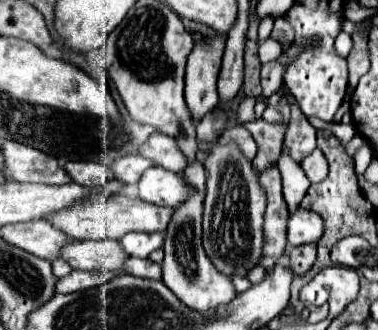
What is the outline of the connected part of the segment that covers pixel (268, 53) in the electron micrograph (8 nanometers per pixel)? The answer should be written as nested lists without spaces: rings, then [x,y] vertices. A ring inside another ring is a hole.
[[[272,38],[266,39],[258,49],[258,55],[262,65],[276,60],[281,53],[282,46]]]

